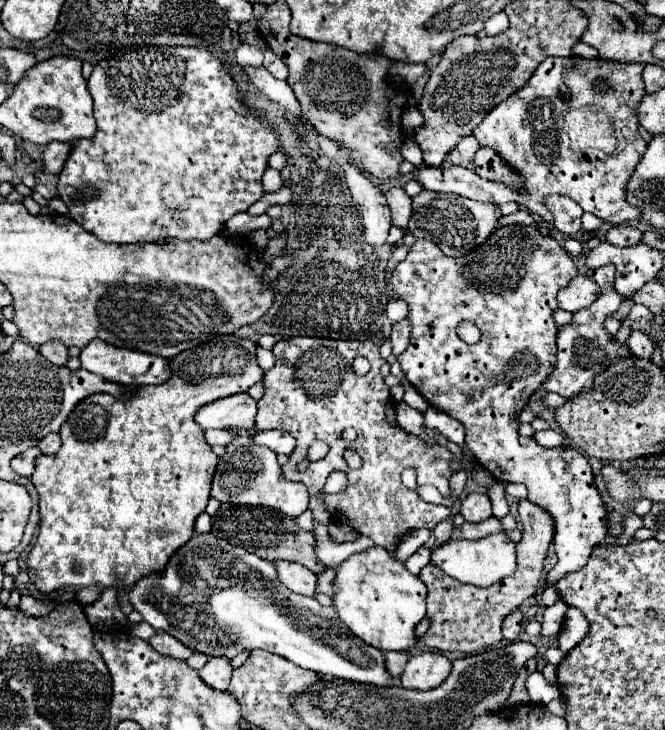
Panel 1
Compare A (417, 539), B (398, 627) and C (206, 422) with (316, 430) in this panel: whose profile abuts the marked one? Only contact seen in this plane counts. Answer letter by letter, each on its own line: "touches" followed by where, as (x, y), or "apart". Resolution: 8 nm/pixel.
A: touches (409, 533)
B: touches (384, 547)
C: touches (256, 413)

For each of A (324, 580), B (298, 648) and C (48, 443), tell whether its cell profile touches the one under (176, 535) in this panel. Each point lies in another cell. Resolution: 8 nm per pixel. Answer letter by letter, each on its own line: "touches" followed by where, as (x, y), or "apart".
A: apart
B: touches (165, 564)
C: touches (58, 449)

